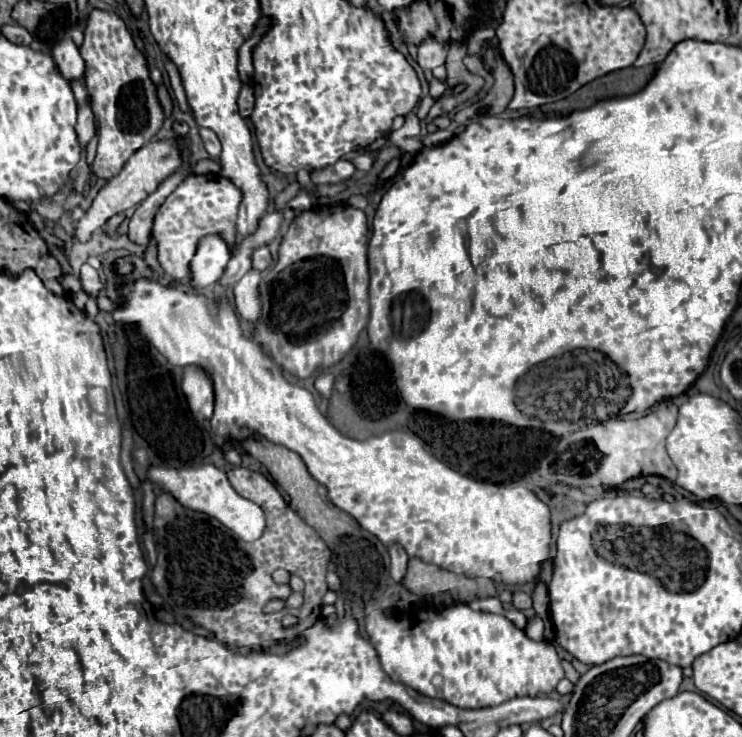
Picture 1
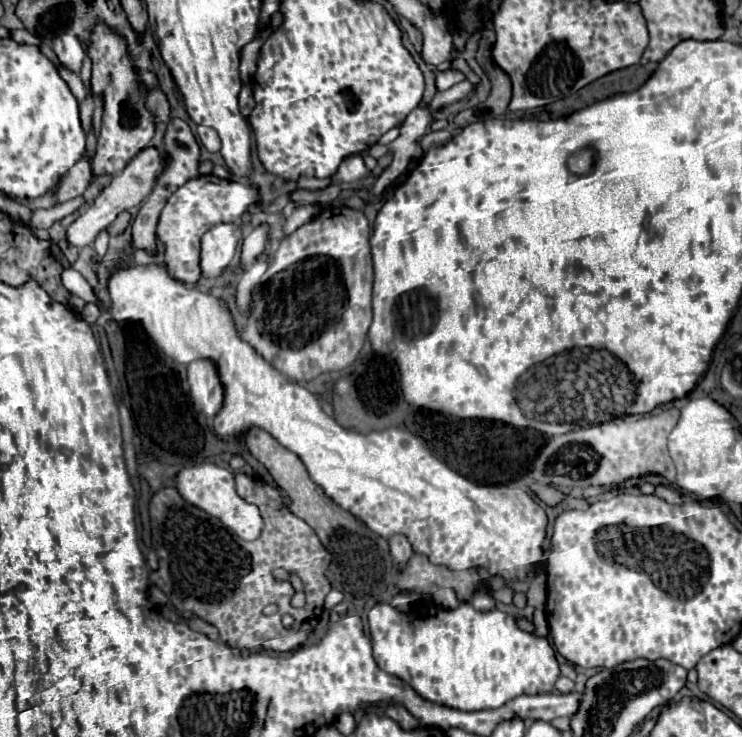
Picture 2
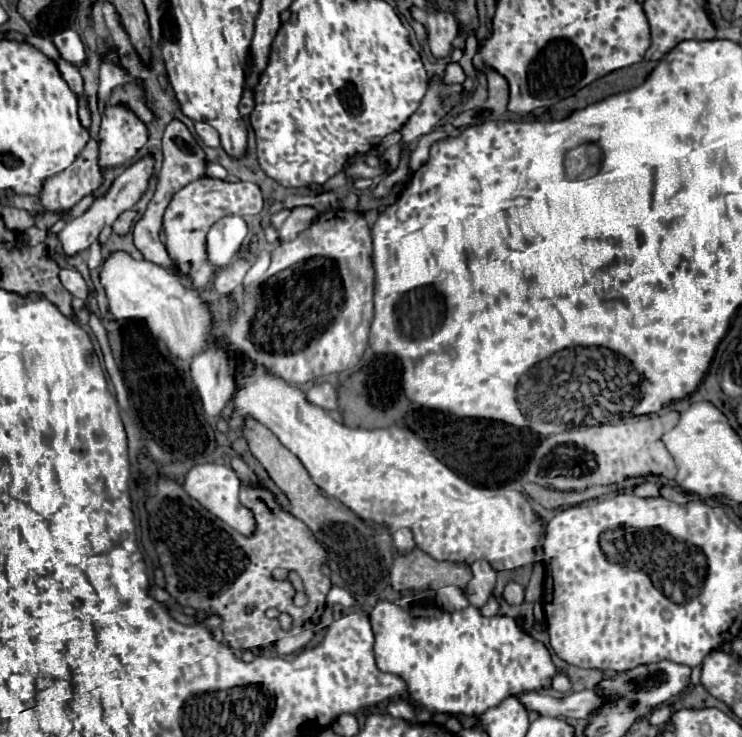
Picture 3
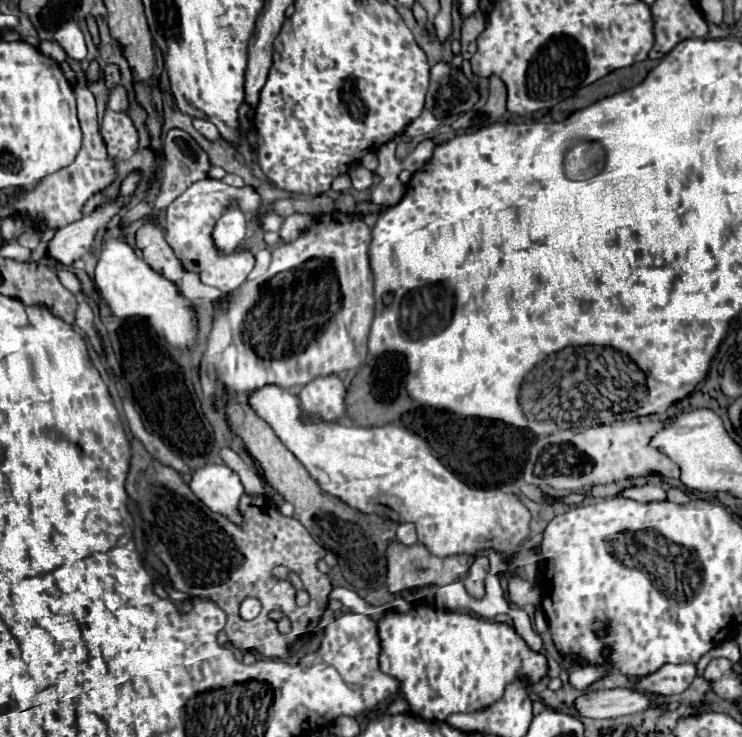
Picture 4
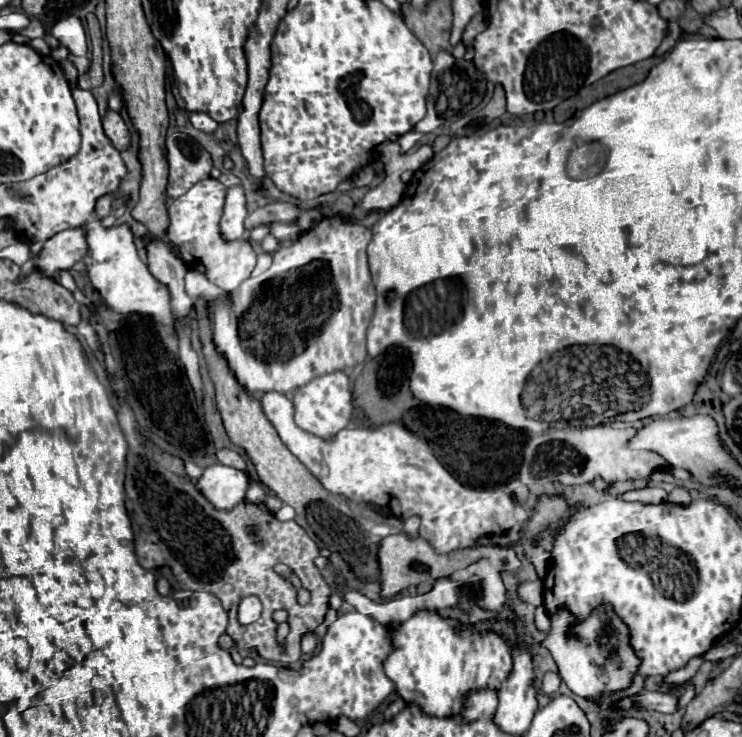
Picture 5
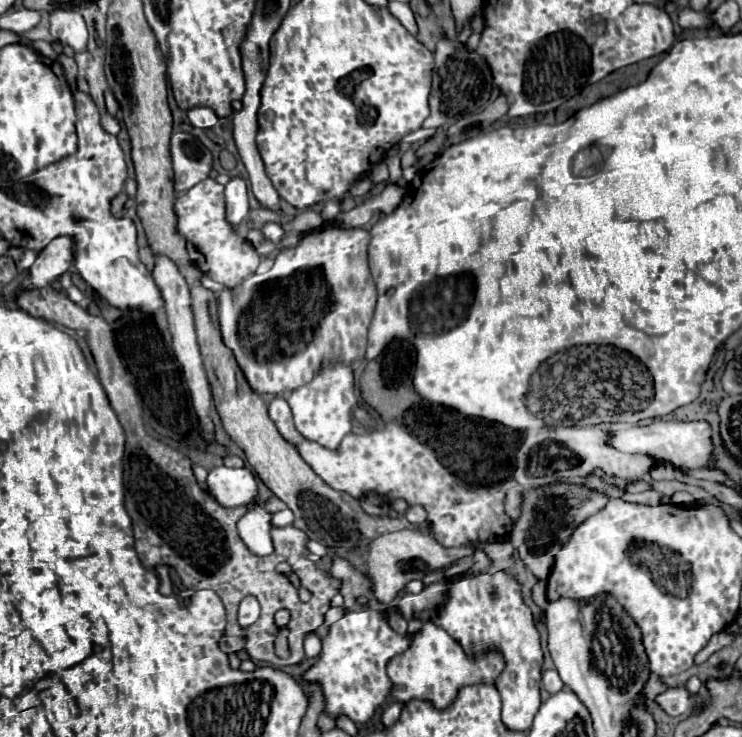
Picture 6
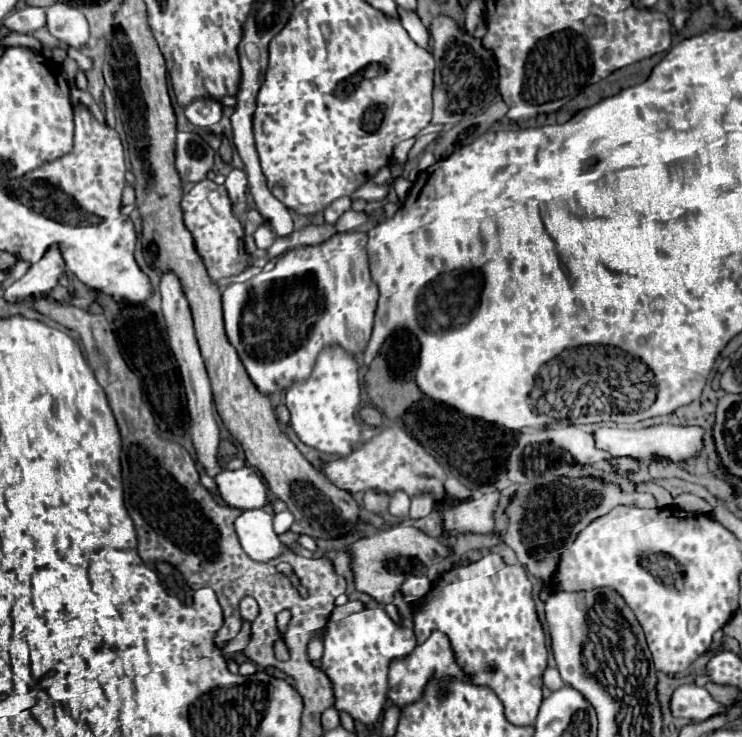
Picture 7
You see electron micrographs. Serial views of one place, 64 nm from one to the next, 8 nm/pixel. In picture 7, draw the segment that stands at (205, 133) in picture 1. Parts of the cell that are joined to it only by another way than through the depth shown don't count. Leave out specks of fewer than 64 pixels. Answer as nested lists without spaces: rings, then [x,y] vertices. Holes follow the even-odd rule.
[[[210,96],[196,98],[186,106],[186,118],[196,126],[212,126],[222,118],[222,104]]]

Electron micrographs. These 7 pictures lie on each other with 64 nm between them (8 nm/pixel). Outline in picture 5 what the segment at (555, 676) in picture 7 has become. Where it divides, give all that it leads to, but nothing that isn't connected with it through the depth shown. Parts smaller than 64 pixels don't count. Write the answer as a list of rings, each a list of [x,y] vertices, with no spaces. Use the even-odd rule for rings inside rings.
[[[546,672],[544,674],[544,680],[542,680],[542,690],[546,692],[546,694],[556,694],[558,692],[558,688],[560,688],[560,676],[556,674],[556,672]]]

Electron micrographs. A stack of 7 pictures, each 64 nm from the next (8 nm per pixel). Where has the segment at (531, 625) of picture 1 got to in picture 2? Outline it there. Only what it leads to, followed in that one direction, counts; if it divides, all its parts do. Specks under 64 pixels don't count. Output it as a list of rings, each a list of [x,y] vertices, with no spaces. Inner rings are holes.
[[[534,610],[534,626],[536,626],[534,634],[538,634],[538,636],[546,636],[548,634],[548,622],[546,622],[544,610]]]

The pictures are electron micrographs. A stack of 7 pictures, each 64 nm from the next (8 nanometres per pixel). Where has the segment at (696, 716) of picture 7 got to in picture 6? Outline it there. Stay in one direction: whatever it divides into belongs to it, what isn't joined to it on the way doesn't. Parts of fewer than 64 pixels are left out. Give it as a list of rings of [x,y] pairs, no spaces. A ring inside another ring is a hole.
[[[686,686],[670,688],[664,694],[660,694],[656,700],[664,708],[664,712],[670,716],[682,716],[692,712],[692,708],[700,708],[700,704],[706,704],[706,700],[702,700],[700,694],[688,692]]]

